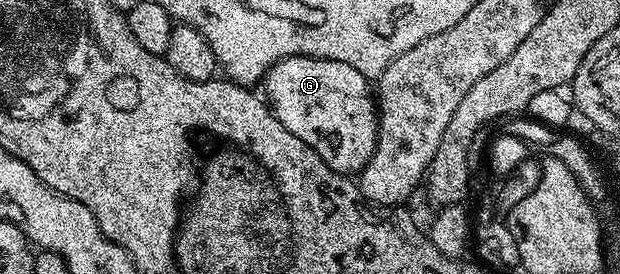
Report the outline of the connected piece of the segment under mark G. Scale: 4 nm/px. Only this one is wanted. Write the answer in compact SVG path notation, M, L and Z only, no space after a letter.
M292 56L280 60L267 72L265 86L265 101L280 124L284 124L284 128L288 128L292 136L300 136L300 140L304 140L308 148L316 151L320 160L328 164L328 168L332 168L337 174L354 176L366 167L378 139L378 108L371 83L360 72L356 72L356 68L340 64L340 60Z

